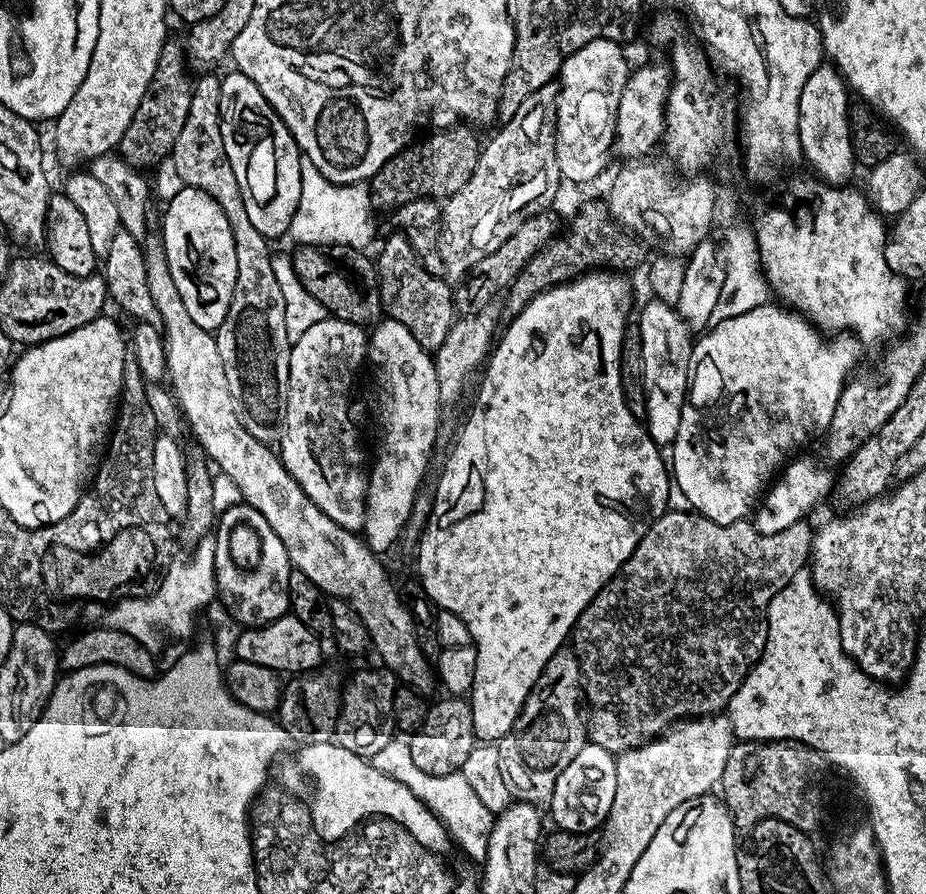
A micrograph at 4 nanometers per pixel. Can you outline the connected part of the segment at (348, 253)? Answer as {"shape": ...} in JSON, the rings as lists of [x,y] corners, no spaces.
{"shape":[[[301,244],[299,246],[293,247],[293,252],[290,252],[290,259],[292,261],[292,275],[298,278],[301,288],[305,288],[307,292],[315,298],[320,305],[324,307],[325,313],[329,317],[338,319],[338,320],[348,320],[352,324],[358,324],[361,326],[372,326],[381,319],[382,309],[380,307],[380,283],[376,277],[376,266],[373,260],[373,257],[367,251],[361,250],[359,248],[351,248],[350,246],[342,246],[341,244],[329,244],[327,246],[321,246],[318,244]]]}

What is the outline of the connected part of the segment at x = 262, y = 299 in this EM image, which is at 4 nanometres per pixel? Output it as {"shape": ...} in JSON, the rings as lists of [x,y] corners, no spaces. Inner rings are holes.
{"shape":[[[212,74],[201,75],[204,77],[192,85],[190,114],[186,114],[186,126],[182,126],[178,142],[174,142],[171,157],[182,184],[210,194],[210,198],[222,206],[222,214],[226,214],[226,222],[230,222],[232,227],[238,278],[226,318],[214,333],[216,349],[222,358],[228,389],[236,403],[236,411],[240,413],[242,426],[246,426],[248,433],[258,438],[258,442],[276,446],[284,437],[290,378],[292,340],[286,318],[290,304],[284,301],[286,290],[272,265],[272,256],[268,252],[269,237],[254,230],[254,222],[250,222],[250,214],[246,214],[246,202],[242,202],[242,190],[238,190],[238,178],[234,178],[234,170],[226,158],[226,146],[222,146],[221,77],[208,75]]]}

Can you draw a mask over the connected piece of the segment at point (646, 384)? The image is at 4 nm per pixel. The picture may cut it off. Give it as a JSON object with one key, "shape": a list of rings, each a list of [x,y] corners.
{"shape":[[[655,298],[643,308],[636,327],[642,335],[643,393],[647,410],[644,424],[658,446],[668,446],[676,440],[681,408],[687,399],[694,336],[675,307]]]}

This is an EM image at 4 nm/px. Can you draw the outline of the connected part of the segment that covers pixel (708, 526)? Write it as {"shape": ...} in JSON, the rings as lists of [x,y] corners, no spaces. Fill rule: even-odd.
{"shape":[[[669,510],[664,513],[646,530],[646,534],[638,542],[632,556],[622,565],[620,571],[613,574],[612,579],[602,586],[600,595],[594,597],[582,610],[572,627],[570,637],[571,651],[576,653],[576,661],[580,663],[582,677],[582,692],[586,697],[586,704],[592,707],[590,712],[590,740],[591,743],[602,746],[608,752],[619,754],[626,750],[643,748],[653,740],[669,731],[673,722],[684,722],[689,718],[703,718],[725,711],[730,698],[740,688],[740,683],[748,677],[752,667],[756,665],[768,641],[768,607],[770,602],[781,590],[805,571],[812,555],[813,529],[807,528],[807,523],[801,522],[790,526],[786,530],[778,530],[778,534],[762,534],[756,529],[755,523],[747,519],[733,524],[719,524],[710,518],[701,516],[695,510],[675,512]]]}

